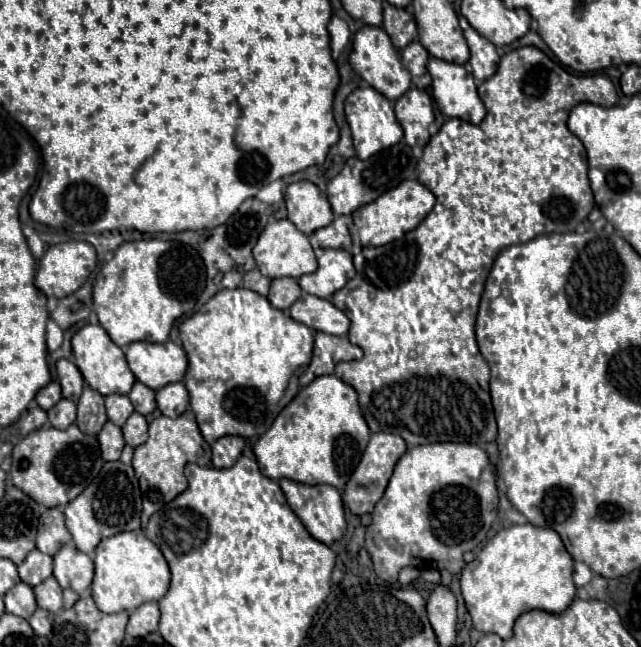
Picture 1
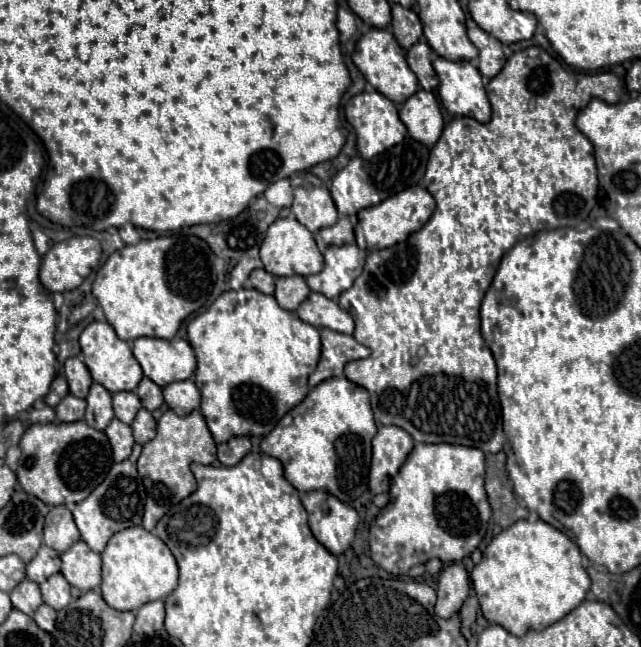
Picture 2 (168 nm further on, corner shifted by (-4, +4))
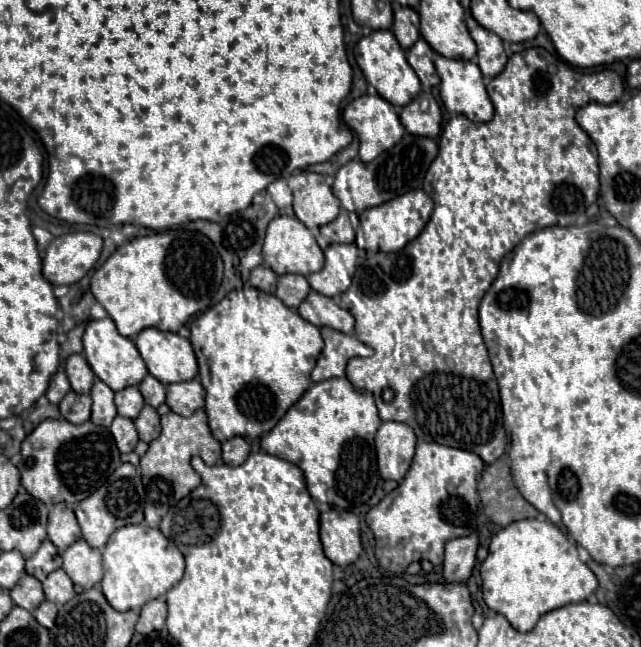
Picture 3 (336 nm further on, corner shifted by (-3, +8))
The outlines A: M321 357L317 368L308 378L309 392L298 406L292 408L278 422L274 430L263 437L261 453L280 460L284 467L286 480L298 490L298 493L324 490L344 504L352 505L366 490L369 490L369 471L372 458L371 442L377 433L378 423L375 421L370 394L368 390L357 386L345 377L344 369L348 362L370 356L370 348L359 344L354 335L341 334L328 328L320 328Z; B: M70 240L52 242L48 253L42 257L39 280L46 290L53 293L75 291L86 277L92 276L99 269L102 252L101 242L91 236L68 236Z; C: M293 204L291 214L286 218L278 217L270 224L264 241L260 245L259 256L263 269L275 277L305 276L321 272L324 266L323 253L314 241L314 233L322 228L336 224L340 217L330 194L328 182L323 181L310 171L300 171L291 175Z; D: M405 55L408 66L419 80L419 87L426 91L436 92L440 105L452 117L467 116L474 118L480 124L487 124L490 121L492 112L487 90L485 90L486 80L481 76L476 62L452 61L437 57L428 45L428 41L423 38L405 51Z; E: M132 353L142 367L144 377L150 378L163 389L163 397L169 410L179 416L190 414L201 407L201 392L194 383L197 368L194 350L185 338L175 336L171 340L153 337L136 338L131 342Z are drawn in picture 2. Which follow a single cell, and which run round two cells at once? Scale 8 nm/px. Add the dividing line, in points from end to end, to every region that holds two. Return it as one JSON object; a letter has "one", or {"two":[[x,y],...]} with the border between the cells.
{"A":{"two":[[343,376],[324,379],[310,388]]},"B":"one","C":{"two":[[291,214],[302,224],[313,234]]},"D":{"two":[[436,56],[432,60],[433,70],[438,81],[436,91]]},"E":{"two":[[192,379],[172,381],[163,389]]}}

